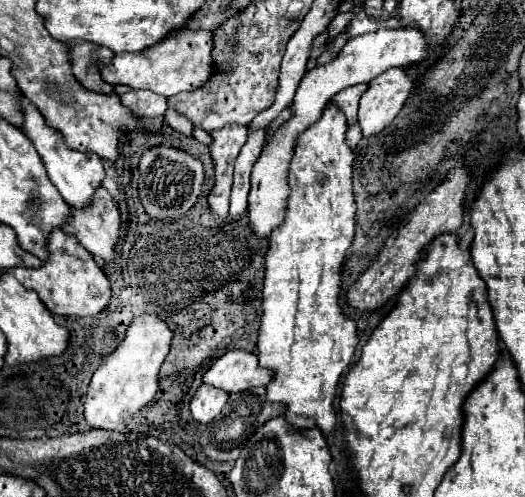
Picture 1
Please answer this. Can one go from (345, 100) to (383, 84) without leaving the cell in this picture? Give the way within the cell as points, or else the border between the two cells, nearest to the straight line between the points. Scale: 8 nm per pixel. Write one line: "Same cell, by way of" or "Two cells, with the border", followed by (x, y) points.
Two cells, with the border (357, 124), (359, 102), (361, 96), (364, 94), (364, 91), (366, 91), (366, 89), (368, 88), (368, 84)

